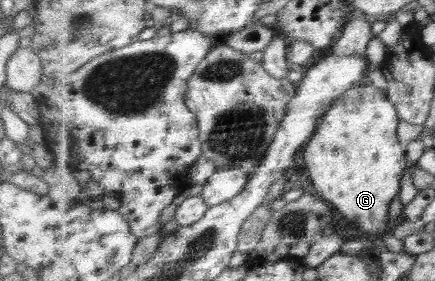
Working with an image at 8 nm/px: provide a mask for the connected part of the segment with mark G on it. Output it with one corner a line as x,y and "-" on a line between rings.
374,85
352,88
337,99
333,108
326,113
312,139
304,147
304,165
307,170
307,185
328,201
346,220
369,234
371,240
381,238
387,249
408,253
405,240
398,239
393,230
388,230
388,219
392,204
402,191
402,175
408,167
406,143
399,136
401,119
399,109
389,97
389,92

